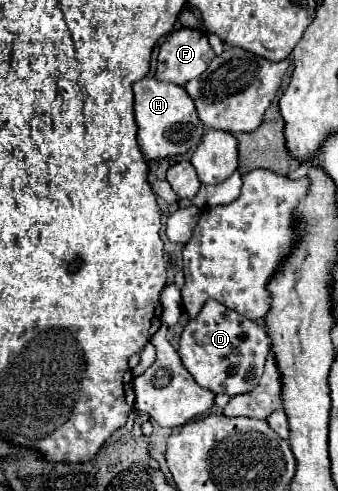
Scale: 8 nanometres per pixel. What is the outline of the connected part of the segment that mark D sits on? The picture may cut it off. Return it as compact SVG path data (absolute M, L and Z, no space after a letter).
M213 299L207 301L201 313L185 325L179 339L179 357L185 369L201 387L213 391L215 395L225 393L235 397L253 391L263 375L267 355L269 337L265 329Z

